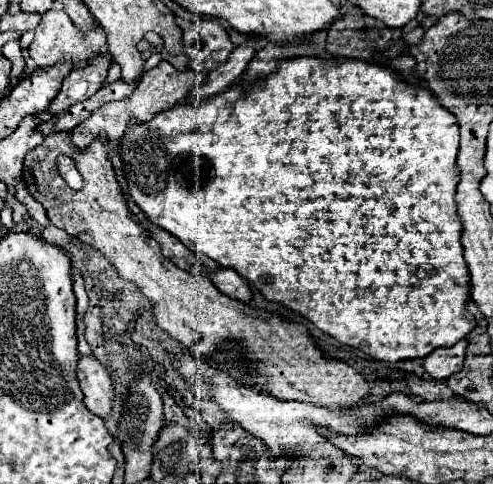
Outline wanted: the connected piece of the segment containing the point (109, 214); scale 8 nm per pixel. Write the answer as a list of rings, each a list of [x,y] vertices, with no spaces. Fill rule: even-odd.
[[[52,132],[44,136],[44,142],[38,144],[38,148],[32,148],[26,154],[26,188],[32,192],[34,200],[46,208],[54,226],[64,228],[70,236],[98,248],[118,268],[122,278],[138,284],[142,294],[154,302],[154,320],[162,330],[186,344],[198,358],[212,354],[224,340],[238,340],[248,364],[258,370],[246,378],[246,384],[256,386],[278,400],[300,400],[332,410],[352,408],[368,396],[366,380],[352,366],[342,360],[320,358],[320,350],[310,338],[306,338],[306,328],[302,324],[288,322],[278,314],[230,298],[216,290],[210,278],[180,270],[166,260],[160,254],[158,242],[142,230],[124,206],[124,196],[118,190],[118,180],[106,158],[104,144],[94,140],[84,150],[78,150],[70,140],[72,132]],[[62,154],[76,160],[76,168],[84,178],[84,188],[78,192],[70,190],[58,172],[56,158]]]

